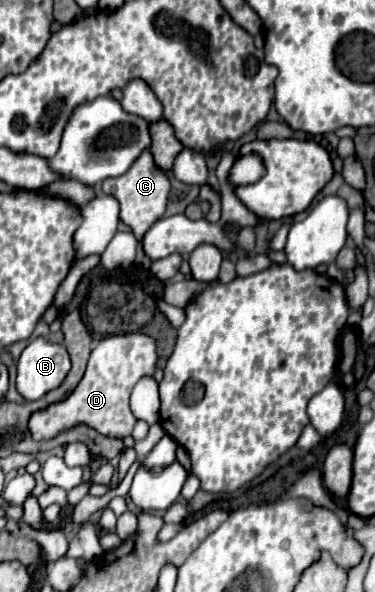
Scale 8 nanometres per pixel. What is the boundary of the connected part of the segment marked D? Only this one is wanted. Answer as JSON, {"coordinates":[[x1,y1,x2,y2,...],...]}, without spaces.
{"coordinates":[[116,334,106,336,92,350,86,372,68,398,48,404,42,410,34,410,28,420,28,430,34,440,52,440,58,434,86,424,106,438,126,438,132,434,136,416,132,414,128,400,136,382,144,376,154,376,156,370,156,340,142,334]]}

